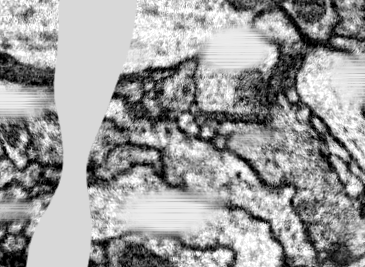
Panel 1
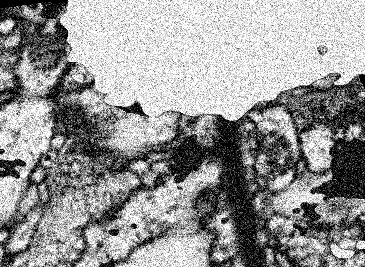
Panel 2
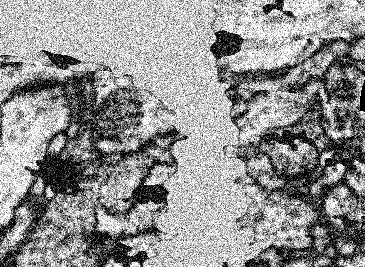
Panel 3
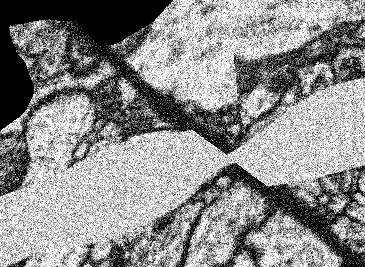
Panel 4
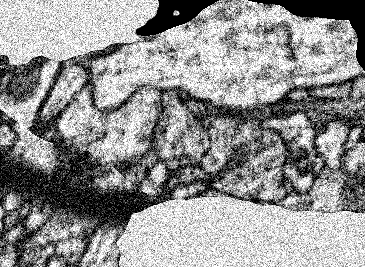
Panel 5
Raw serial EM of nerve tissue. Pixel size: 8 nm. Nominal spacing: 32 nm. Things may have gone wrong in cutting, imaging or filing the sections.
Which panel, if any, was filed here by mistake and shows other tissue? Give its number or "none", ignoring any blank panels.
none

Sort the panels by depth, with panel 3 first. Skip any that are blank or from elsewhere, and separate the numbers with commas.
3, 4, 1, 2, 5

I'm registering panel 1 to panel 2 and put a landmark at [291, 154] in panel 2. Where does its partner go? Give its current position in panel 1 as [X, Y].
[1, 130]

